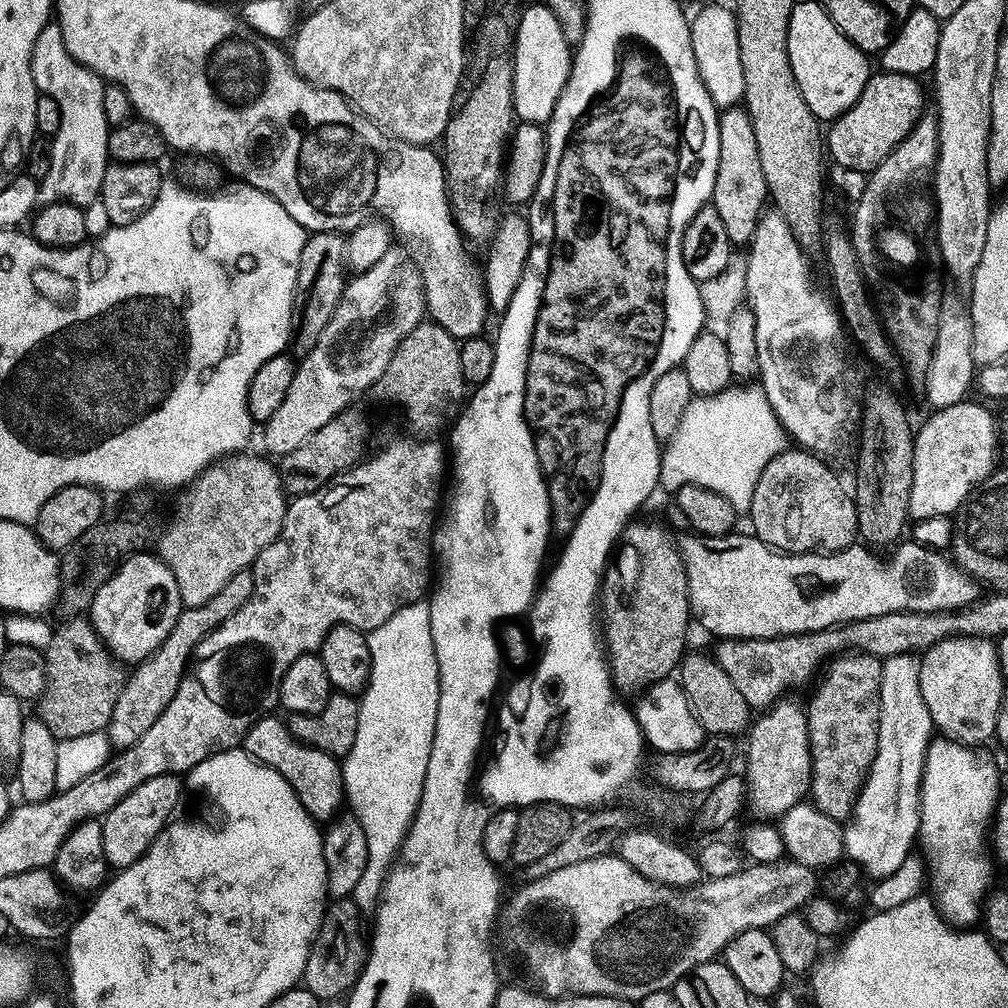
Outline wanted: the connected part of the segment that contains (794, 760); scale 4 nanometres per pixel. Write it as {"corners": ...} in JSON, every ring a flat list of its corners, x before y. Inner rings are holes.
{"corners":[[780,698,751,721,748,736,746,804,756,818,779,818,809,795,812,784,812,751,808,748,808,718,803,707]]}

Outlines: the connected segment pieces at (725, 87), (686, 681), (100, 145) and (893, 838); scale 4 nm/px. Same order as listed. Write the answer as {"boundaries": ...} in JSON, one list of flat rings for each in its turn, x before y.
{"boundaries":[[[708,4,696,17,691,17,690,27,698,74,710,98,720,110,739,105,744,98,744,79,735,11,731,7,723,8,720,4]],[[691,652,678,665,680,689,684,691,688,708,708,736,735,737,736,732,743,733,750,724,750,707,746,698,715,658,711,655,703,656,700,652]],[[50,22,38,36,38,42,32,51,32,77,37,93,49,96,58,104,61,110,61,126,56,136,51,137,52,153,48,156,48,173,39,181,39,203,74,204,85,206,94,202,100,195,102,178,106,174,110,159,107,152,108,133,106,110,102,110,102,94,106,84,95,76,89,68,79,64,66,50,62,42,62,30,59,24]],[[913,653,883,659,877,696,876,750,853,804,853,811,849,813,845,821,847,824,841,831,845,855,857,862,861,871,872,880,889,877,913,851,920,827,920,778,933,730,932,719,921,696,919,659]]]}

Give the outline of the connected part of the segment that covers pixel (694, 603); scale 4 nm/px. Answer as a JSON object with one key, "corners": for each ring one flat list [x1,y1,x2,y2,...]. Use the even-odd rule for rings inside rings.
{"corners":[[686,532,677,539,687,574,689,611,695,621,720,640,800,635,896,612,956,611,982,596,981,585,957,567,955,561,916,542,899,543,886,560,860,542,829,552,784,553,762,543,753,533,738,533,701,536]]}

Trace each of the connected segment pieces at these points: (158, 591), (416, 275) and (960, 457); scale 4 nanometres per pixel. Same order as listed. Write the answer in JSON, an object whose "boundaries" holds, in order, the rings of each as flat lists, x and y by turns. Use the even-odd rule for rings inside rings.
{"boundaries":[[[140,550,123,560,116,573,108,579,106,586,94,594,94,602,90,609,92,629,100,636,100,642,121,665,135,666,141,660,148,659,162,646,162,642,174,630,174,622,178,622,182,605,178,594,178,582,174,582,174,574,166,567,159,555,147,556,147,551]],[[389,249,381,261,376,262,368,271,357,273,345,285,339,306,335,308,325,330,322,330,317,345,299,361,281,406,278,406,273,418,263,425,264,446,270,452,269,455,281,456,297,449,310,434,316,433,337,413,345,411,351,405,349,403,352,398,371,385,377,385,401,341,425,319,427,300,424,297,420,270,403,251,400,253,397,250,399,249]],[[972,398,960,400,954,406,937,408,921,428,915,429,913,440,913,481,910,484,908,514,914,521,932,520,935,516,948,516,957,511,971,497,981,480,991,476,996,458,998,420,988,408,975,404]]]}

